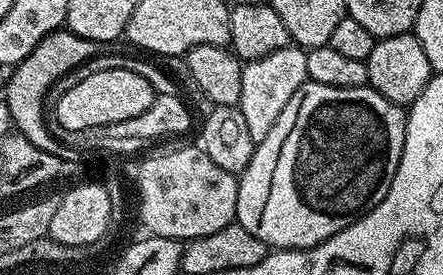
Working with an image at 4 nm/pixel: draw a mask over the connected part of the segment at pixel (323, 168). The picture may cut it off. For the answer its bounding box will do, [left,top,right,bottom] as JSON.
[236,81,407,251]

